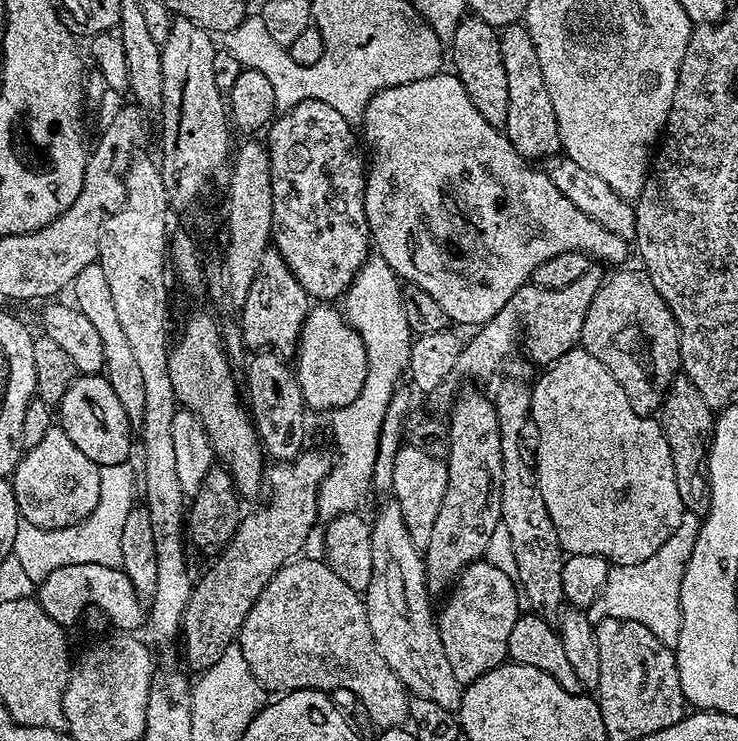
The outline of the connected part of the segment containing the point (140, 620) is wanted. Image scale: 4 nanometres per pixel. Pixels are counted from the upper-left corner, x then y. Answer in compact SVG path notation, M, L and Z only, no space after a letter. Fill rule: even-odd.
M71 564L70 566L62 566L58 570L54 570L49 576L39 581L40 596L38 595L38 603L42 610L54 618L54 622L65 626L71 626L88 607L97 608L98 611L104 612L104 616L113 624L113 629L119 630L124 634L139 633L139 628L143 629L146 624L146 608L135 593L134 585L130 582L130 578L121 567L111 568L110 566L102 566L101 564Z

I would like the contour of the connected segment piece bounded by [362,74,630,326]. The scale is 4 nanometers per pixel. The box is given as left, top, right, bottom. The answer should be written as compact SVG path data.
M437 74L409 84L384 88L369 100L362 117L362 125L364 124L362 140L366 148L366 143L368 143L368 148L372 151L372 160L370 156L364 182L364 213L370 240L378 255L396 271L401 281L411 282L415 287L426 290L426 294L430 294L430 298L434 298L434 302L438 302L438 306L446 310L448 319L453 325L481 326L494 318L506 306L506 302L516 290L531 281L534 270L538 269L538 266L542 265L546 259L554 259L556 255L570 251L582 252L596 262L600 262L597 260L626 259L628 256L626 250L630 248L629 241L616 237L610 230L601 228L598 222L591 220L582 210L576 208L569 198L561 195L559 190L552 187L545 173L541 169L540 172L536 169L539 167L533 166L518 154L518 150L514 150L514 146L501 129L490 126L490 122L486 122L486 118L482 118L482 114L474 110L474 102L470 102L470 94L466 94L459 78L454 74L444 75Z

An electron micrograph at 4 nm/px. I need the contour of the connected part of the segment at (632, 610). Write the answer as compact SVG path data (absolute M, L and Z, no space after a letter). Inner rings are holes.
M685 512L682 526L666 538L666 543L658 549L658 554L650 554L646 562L638 562L634 566L618 564L609 567L606 586L602 594L587 608L588 620L598 625L606 618L618 618L638 622L670 649L675 649L682 630L682 614L680 613L680 591L682 578L686 574L686 566L690 562L690 554L694 554L694 542L698 542L701 517L693 512Z

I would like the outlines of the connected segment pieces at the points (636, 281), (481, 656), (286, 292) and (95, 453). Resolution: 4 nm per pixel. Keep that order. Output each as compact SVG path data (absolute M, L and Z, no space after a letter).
M643 270L616 272L601 283L590 310L586 310L580 344L606 366L639 416L651 417L660 410L669 386L681 371L680 327Z
M491 564L489 568L480 568L480 584L472 584L472 576L468 576L468 584L460 580L456 584L456 587L460 589L460 596L452 592L444 604L444 609L441 612L439 609L438 612L440 641L446 650L446 658L450 658L450 670L454 670L454 678L458 678L458 682L462 686L472 684L508 660L510 630L514 630L516 617L522 612L522 608L520 608L522 600L518 595L517 581L506 578L506 574L502 574L502 570L492 572L494 567Z
M269 250L262 254L262 262L258 266L258 274L250 286L250 294L246 294L244 307L239 309L238 323L242 330L244 347L248 350L271 350L284 358L291 357L297 351L300 342L300 331L304 329L304 319L310 311L310 297L305 288L294 278L290 266L282 258L282 254Z
M103 374L94 376L77 375L72 381L70 390L60 400L58 405L58 424L74 442L99 466L114 466L123 464L129 459L132 452L132 440L134 444L134 424L128 421L129 409L114 394L108 377Z

